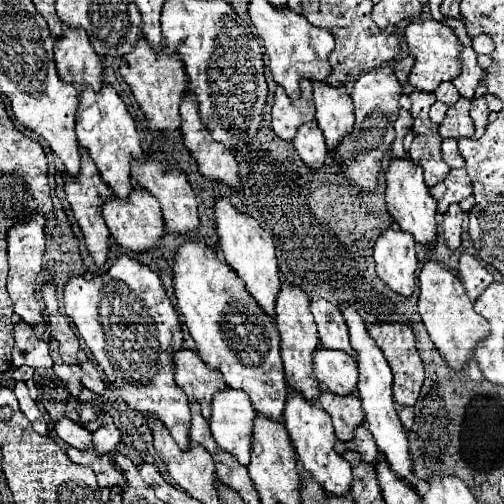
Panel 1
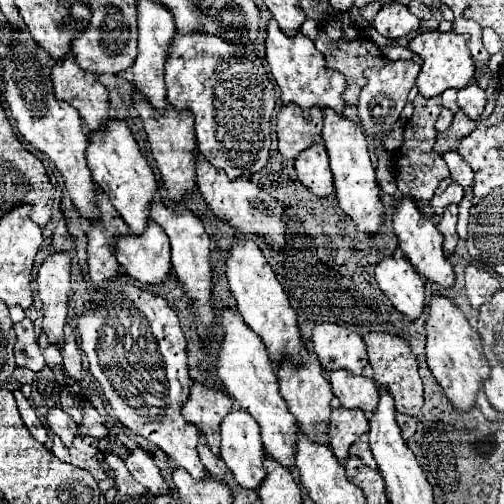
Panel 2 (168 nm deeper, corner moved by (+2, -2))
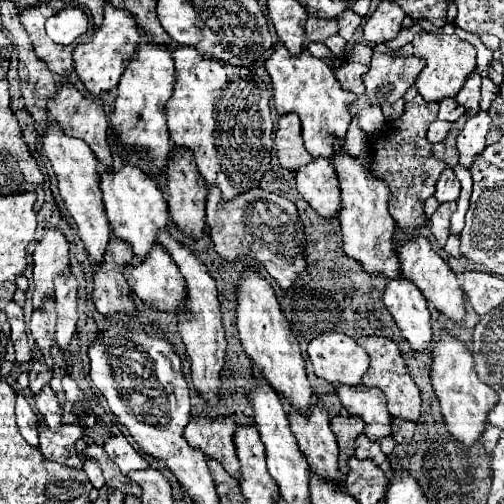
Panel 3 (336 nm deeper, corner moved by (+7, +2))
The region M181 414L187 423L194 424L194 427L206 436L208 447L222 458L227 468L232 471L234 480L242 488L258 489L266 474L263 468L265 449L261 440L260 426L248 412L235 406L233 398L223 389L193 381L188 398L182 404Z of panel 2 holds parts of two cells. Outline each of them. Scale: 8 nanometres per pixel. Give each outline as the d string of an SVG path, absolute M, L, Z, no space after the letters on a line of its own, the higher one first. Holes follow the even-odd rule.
M193 381L188 398L182 404L181 414L187 423L194 424L206 436L208 447L219 455L219 427L234 406L235 401L223 389Z
M234 406L225 416L225 419L222 419L219 431L221 435L219 457L226 463L227 468L230 468L234 475L234 480L242 488L257 490L266 474L263 468L265 449L261 440L260 426L248 412Z

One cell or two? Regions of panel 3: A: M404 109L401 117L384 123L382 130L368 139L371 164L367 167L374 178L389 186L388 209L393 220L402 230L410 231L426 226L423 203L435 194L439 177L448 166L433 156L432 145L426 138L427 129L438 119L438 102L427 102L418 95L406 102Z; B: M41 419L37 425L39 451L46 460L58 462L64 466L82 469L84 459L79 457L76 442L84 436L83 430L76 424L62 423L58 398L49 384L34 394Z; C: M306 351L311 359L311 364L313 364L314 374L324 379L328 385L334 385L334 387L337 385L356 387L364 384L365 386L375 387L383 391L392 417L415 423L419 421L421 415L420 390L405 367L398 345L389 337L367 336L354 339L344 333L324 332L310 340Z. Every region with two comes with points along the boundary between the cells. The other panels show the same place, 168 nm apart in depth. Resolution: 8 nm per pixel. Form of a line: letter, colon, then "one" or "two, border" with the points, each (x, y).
A: one
B: two, border (41, 418), (52, 430), (57, 429), (62, 423)
C: two, border (356, 339), (369, 358), (369, 365), (362, 375), (362, 383)

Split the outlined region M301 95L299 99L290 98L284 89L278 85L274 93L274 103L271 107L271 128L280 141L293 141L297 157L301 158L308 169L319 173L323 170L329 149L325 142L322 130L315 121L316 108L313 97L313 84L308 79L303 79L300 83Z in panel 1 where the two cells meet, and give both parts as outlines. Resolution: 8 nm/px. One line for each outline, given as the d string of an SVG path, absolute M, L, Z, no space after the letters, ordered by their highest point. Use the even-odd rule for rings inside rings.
M308 79L300 83L299 99L290 98L278 85L271 107L271 128L280 141L295 140L300 126L315 121L316 108L313 97L313 84Z
M316 121L300 126L295 140L293 140L293 145L297 157L301 158L301 162L304 162L308 169L317 173L323 170L329 149Z

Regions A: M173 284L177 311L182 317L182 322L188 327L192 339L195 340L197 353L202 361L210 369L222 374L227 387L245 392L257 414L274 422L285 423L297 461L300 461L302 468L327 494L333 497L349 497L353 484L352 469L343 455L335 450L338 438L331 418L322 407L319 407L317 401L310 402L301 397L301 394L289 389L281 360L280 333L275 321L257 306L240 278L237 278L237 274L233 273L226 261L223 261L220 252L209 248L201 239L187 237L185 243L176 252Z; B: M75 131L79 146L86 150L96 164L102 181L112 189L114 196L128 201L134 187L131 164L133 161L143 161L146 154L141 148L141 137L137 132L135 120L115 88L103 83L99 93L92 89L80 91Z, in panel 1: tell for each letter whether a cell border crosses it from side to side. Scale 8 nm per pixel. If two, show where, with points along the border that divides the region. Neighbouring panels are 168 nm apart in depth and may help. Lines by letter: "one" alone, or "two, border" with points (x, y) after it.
A: two, border (290, 390), (284, 402), (283, 420)
B: one

